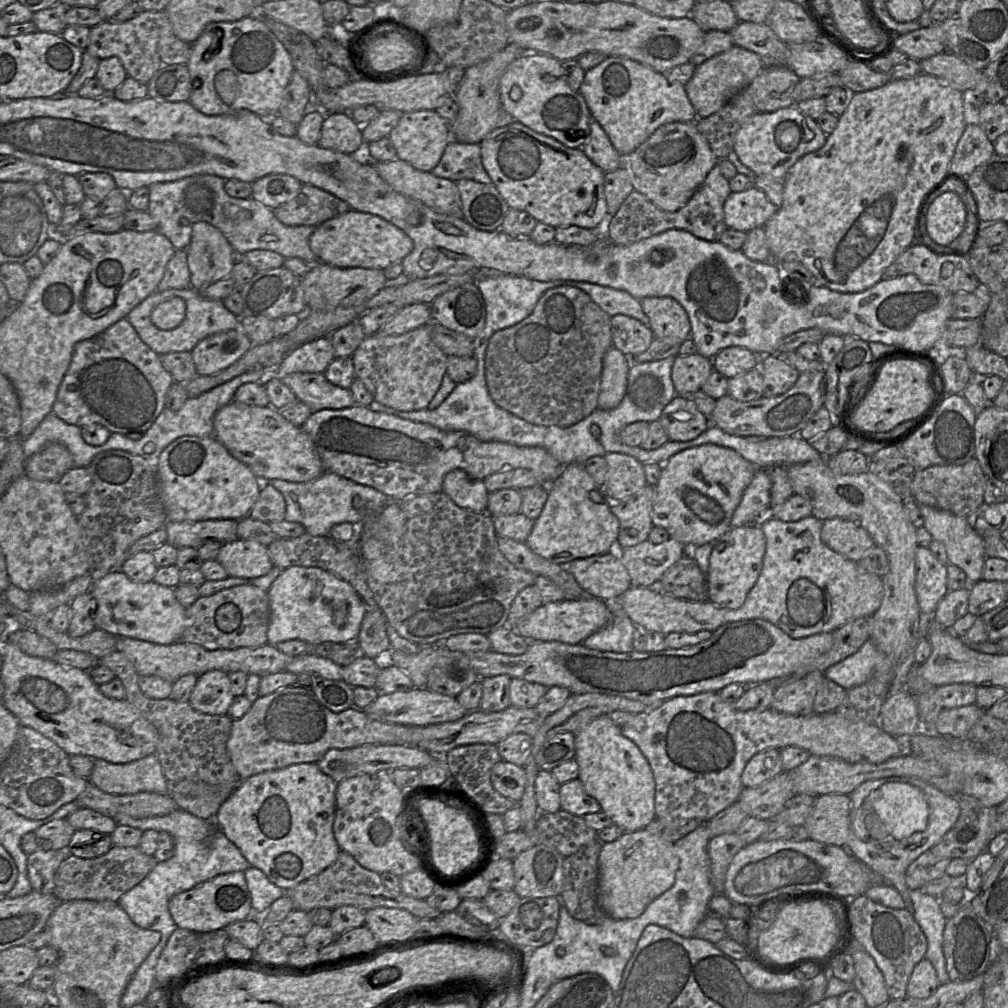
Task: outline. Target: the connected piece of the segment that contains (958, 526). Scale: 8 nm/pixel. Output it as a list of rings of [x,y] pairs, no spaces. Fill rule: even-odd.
[[[925,505],[919,507],[924,527],[945,546],[948,561],[961,568],[970,583],[982,579],[986,559],[983,537],[968,523],[967,517]]]

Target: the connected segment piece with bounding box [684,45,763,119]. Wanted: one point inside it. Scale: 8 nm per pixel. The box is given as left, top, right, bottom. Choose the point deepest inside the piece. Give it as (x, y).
(715, 82)

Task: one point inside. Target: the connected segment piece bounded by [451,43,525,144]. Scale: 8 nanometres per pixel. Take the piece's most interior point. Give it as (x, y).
(480, 111)

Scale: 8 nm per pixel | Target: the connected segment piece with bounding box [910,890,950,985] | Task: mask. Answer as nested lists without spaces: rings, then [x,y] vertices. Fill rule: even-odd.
[[[910,890],[910,898],[913,904],[913,917],[927,939],[925,957],[935,968],[939,984],[946,984],[950,979],[943,953],[943,932],[948,919],[941,911],[940,899],[920,890]]]

